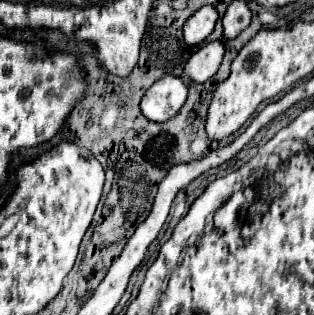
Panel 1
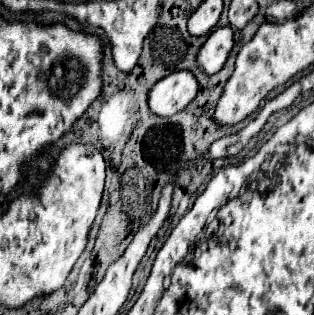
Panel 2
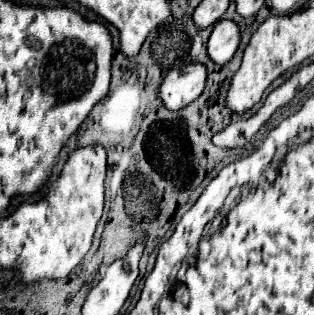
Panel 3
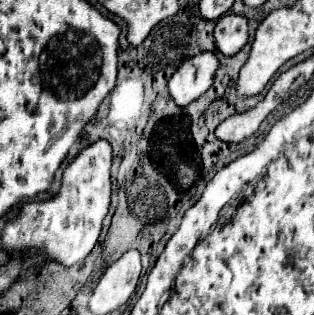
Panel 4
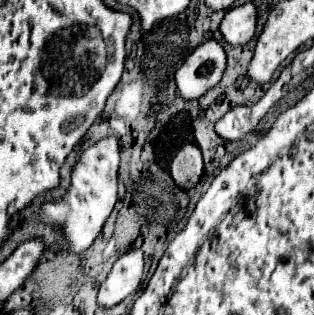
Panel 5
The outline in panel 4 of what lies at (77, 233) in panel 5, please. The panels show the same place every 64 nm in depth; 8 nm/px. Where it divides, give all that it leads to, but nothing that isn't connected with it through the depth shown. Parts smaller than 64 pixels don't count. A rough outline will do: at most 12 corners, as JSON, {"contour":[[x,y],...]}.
{"contour":[[112,146],[64,170],[60,192],[6,224],[4,248],[72,266],[110,208]]}

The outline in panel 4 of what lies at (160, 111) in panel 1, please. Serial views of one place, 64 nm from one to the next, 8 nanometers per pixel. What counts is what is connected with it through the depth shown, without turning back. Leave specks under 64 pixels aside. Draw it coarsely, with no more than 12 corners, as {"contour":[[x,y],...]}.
{"contour":[[216,50],[188,58],[170,78],[178,106],[200,98],[220,66]]}

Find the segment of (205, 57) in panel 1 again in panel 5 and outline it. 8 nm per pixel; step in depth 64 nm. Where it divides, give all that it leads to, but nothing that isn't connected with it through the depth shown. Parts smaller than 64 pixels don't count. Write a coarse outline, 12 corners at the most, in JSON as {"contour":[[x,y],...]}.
{"contour":[[254,2],[230,8],[220,24],[224,40],[246,44],[256,32]]}

